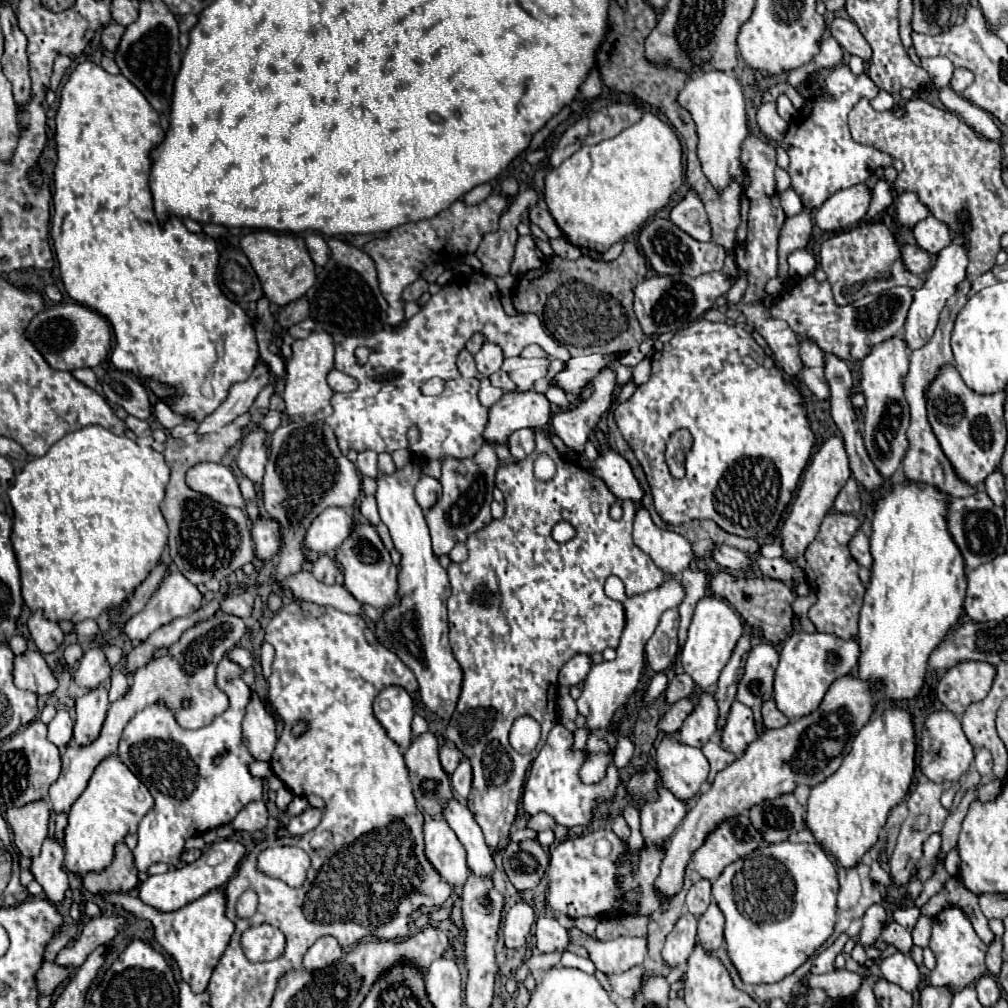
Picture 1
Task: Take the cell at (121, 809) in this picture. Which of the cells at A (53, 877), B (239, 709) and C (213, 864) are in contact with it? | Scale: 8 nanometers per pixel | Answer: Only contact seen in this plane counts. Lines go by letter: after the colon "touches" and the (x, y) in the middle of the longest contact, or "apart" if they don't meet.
A: touches (63, 858)
B: touches (143, 784)
C: apart

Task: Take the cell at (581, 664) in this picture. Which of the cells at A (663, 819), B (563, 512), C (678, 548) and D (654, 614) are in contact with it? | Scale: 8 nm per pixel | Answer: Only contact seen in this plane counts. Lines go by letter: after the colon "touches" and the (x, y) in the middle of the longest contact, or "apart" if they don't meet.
A: apart
B: touches (568, 660)
C: apart
D: touches (587, 674)

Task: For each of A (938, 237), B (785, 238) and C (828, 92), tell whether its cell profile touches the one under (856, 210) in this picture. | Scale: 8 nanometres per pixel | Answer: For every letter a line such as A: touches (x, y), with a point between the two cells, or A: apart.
A: apart
B: touches (812, 219)
C: touches (835, 192)

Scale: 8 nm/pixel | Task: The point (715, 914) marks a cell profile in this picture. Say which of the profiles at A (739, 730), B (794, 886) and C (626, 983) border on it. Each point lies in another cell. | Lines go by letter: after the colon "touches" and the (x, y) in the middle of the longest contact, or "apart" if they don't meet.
A: apart
B: touches (724, 920)
C: apart

